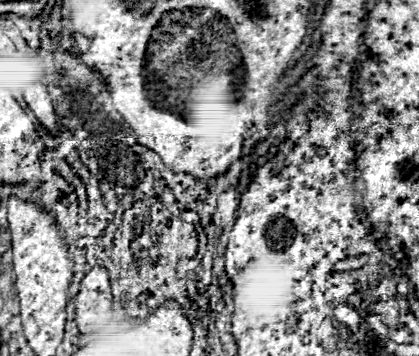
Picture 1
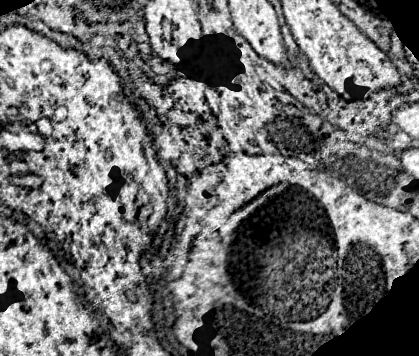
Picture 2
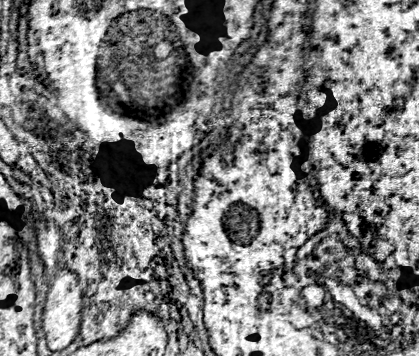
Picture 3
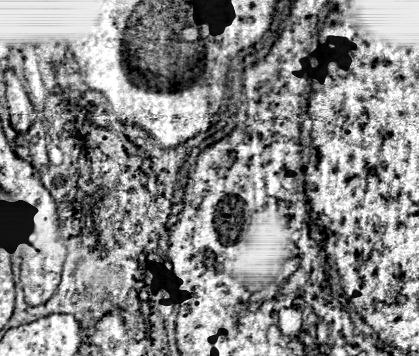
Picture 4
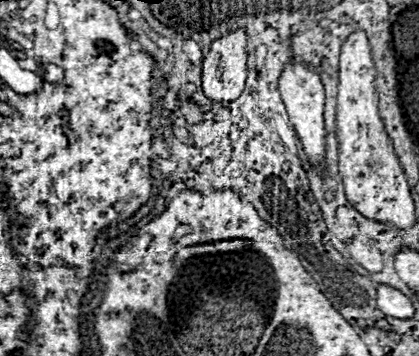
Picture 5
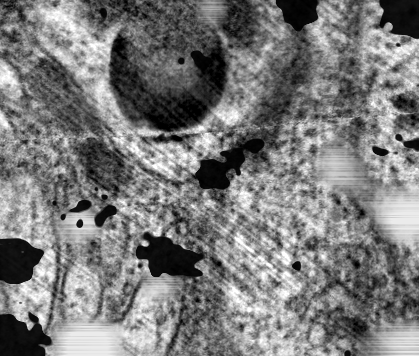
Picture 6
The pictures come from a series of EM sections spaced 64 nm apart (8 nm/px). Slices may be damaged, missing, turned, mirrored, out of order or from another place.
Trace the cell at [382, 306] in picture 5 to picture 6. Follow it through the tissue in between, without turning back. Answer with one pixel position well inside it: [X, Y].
[8, 79]

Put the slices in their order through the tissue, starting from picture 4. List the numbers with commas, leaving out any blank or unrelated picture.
4, 3, 1, 6, 2, 5

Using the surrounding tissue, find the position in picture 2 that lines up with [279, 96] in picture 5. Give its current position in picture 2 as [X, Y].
[240, 38]

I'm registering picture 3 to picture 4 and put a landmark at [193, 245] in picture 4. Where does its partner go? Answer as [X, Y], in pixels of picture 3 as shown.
[201, 249]

